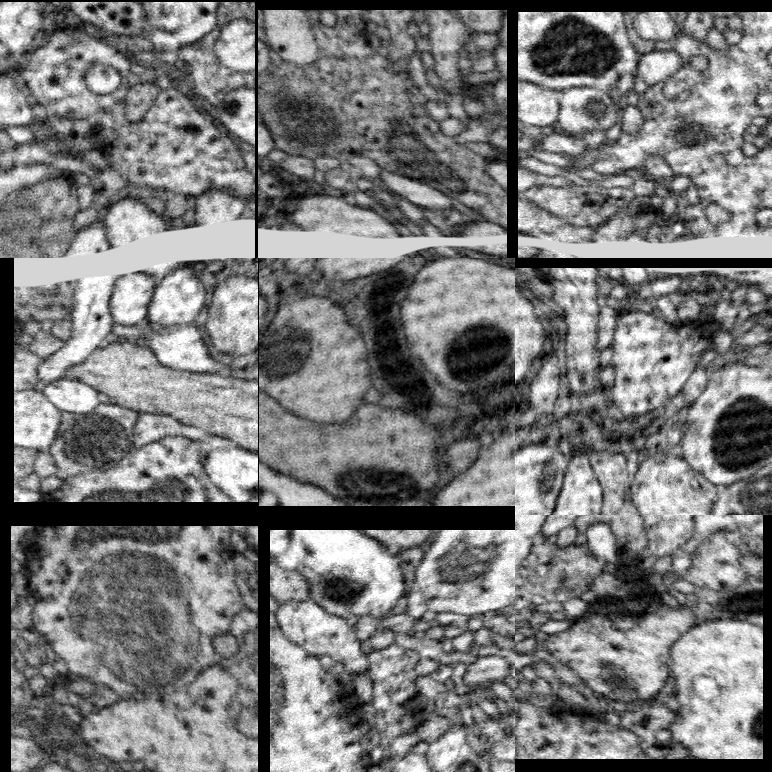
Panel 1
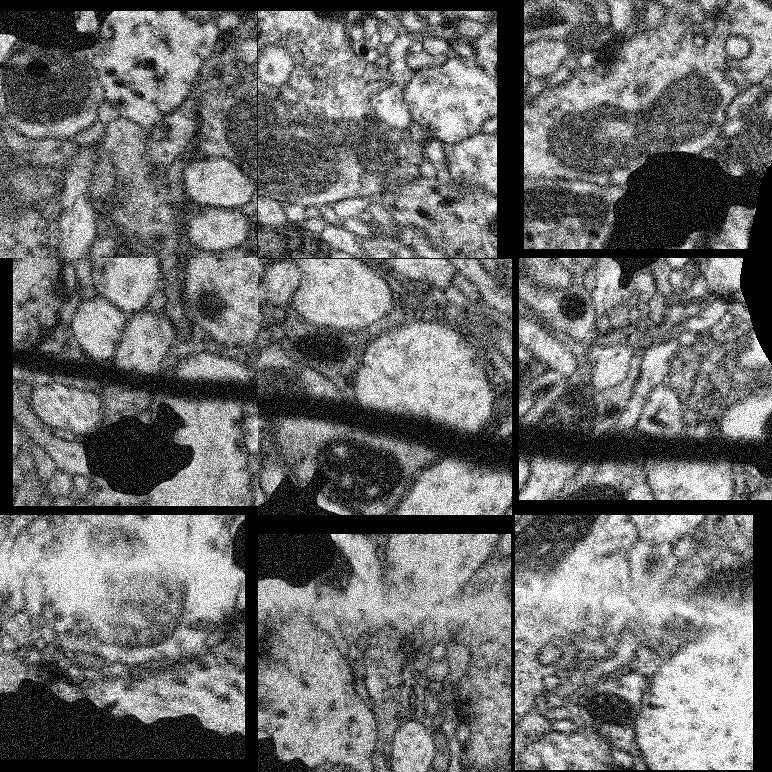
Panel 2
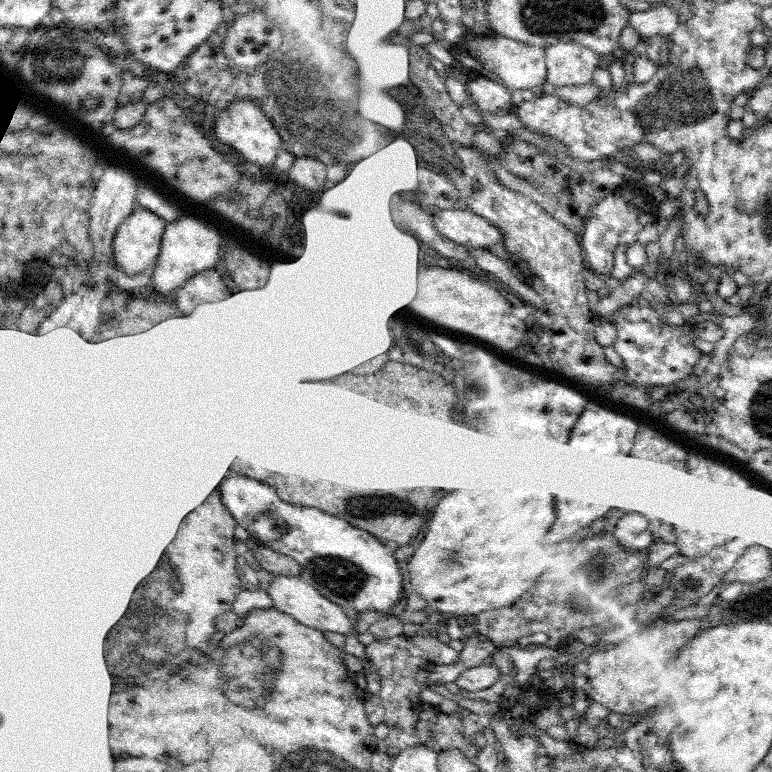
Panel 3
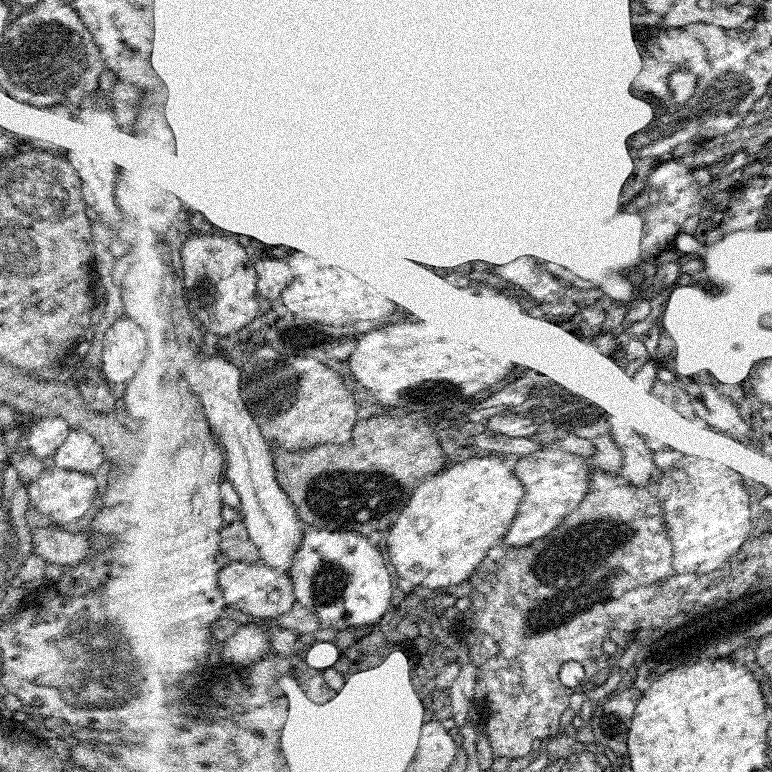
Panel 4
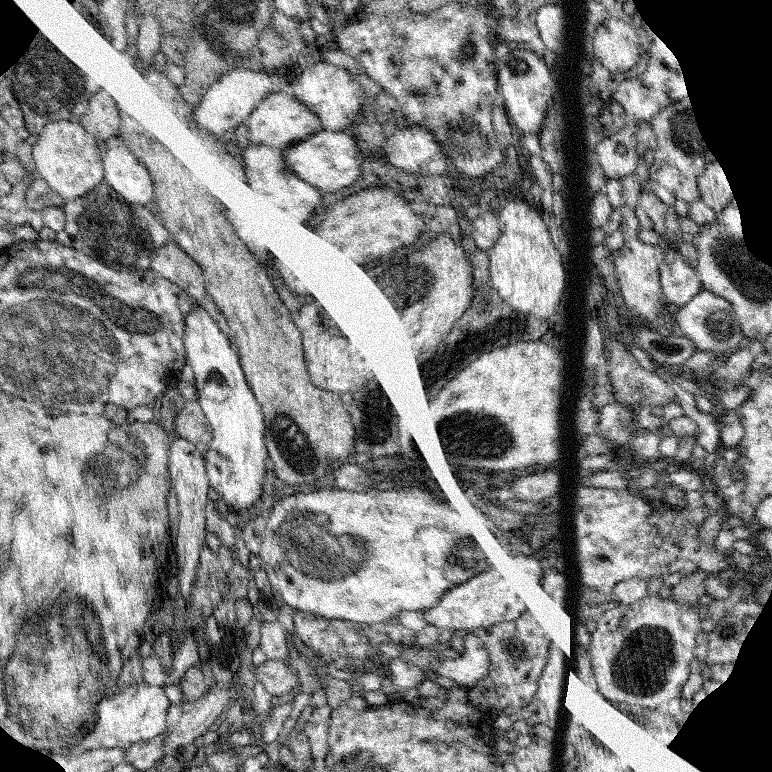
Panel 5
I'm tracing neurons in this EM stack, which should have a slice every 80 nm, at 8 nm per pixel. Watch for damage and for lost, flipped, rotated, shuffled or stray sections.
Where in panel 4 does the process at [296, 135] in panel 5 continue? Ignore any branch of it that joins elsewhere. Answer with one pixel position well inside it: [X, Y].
[123, 349]

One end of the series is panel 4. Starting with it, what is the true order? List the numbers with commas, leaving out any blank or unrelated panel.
4, 2, 3, 1, 5

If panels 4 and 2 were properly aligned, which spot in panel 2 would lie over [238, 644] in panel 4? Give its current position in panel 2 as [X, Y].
[274, 619]

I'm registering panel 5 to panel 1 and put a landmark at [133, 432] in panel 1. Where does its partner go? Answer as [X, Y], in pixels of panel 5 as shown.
[155, 255]

